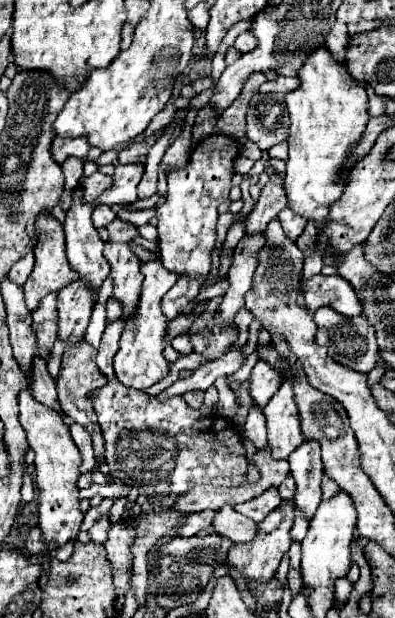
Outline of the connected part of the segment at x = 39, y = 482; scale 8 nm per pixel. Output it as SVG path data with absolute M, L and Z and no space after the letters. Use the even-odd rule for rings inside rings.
M20 390L18 394L18 406L20 406L20 424L28 434L28 444L36 454L36 490L38 490L38 506L40 506L40 530L42 538L46 542L54 540L58 546L64 546L68 540L72 540L80 524L84 520L84 514L80 512L80 500L78 500L78 468L80 468L80 452L70 436L70 428L64 424L62 416L38 400L32 398L28 390Z

